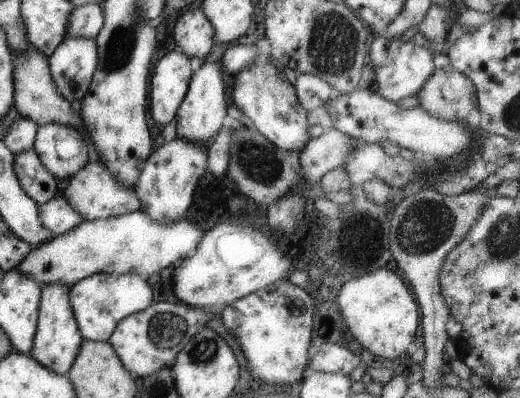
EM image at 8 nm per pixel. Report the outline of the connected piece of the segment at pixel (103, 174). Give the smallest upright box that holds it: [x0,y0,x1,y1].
[62,157,141,220]

